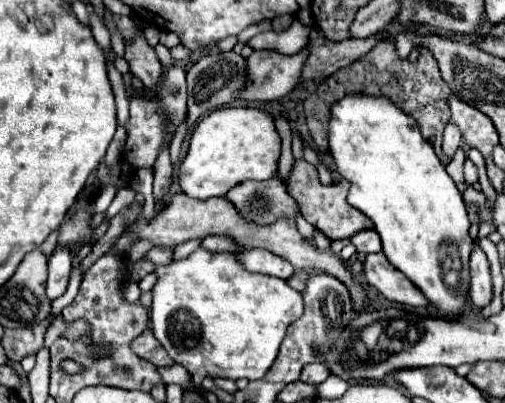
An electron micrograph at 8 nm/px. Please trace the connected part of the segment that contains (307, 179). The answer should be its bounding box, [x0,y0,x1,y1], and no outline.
[288,162,372,240]

